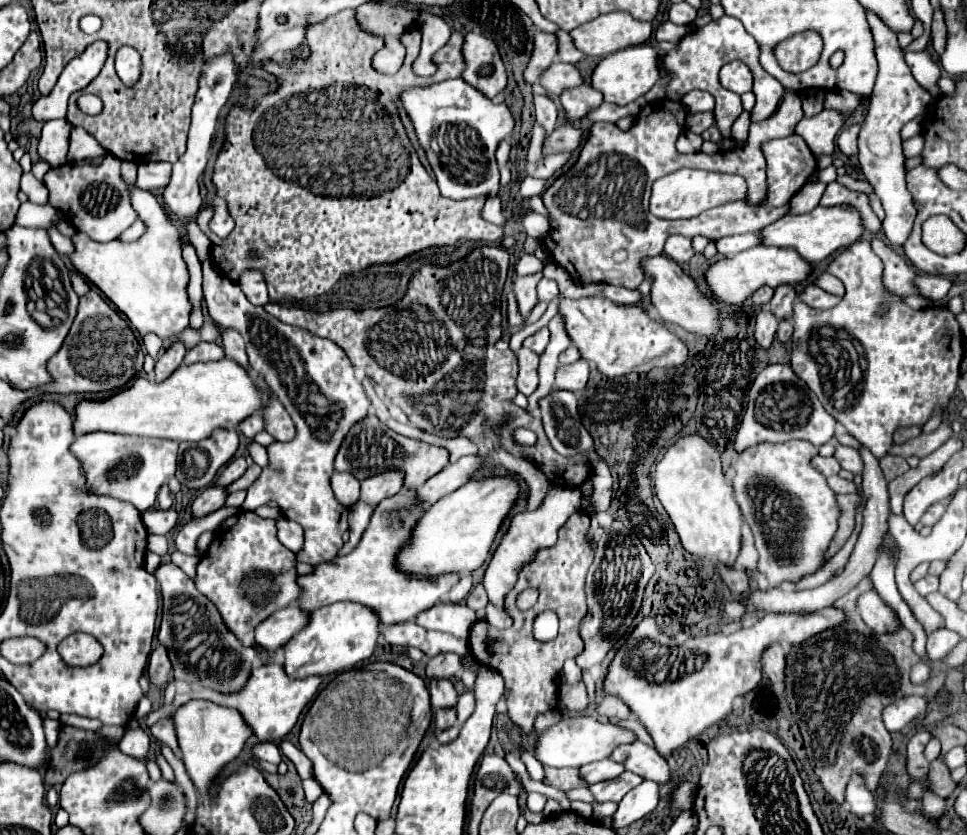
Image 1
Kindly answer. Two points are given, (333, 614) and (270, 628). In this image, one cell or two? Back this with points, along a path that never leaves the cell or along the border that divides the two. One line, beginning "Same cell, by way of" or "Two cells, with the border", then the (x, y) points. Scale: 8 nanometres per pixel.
Two cells, with the border (282, 647), (295, 633), (298, 633), (305, 627), (309, 614)

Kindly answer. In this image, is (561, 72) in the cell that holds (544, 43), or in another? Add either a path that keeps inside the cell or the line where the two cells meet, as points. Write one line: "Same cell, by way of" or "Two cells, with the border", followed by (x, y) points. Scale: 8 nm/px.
Two cells, with the border (539, 82), (540, 76), (545, 72), (545, 69), (548, 69), (554, 63), (554, 60), (556, 60)

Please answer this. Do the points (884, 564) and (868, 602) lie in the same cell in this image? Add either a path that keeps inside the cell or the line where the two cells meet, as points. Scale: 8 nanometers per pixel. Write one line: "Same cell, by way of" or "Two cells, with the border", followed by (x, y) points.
Two cells, with the border (874, 589), (884, 599), (884, 602), (889, 607), (892, 607), (894, 609), (894, 612), (896, 612), (898, 618), (900, 619), (900, 624)

